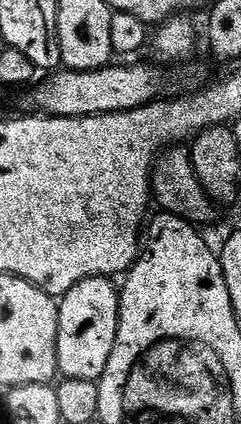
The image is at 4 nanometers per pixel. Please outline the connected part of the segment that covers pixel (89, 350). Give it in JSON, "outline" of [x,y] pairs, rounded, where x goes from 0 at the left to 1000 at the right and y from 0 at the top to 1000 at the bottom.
{"outline":[[[361,656],[245,705],[232,868],[266,892],[411,901],[440,877],[498,762],[498,684],[473,667],[465,656]]]}

